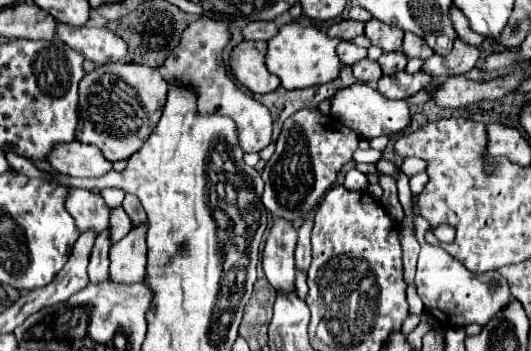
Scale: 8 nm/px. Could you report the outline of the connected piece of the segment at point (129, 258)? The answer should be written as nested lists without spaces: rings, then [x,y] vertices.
[[[142,223],[138,227],[132,227],[132,231],[120,239],[118,243],[112,245],[112,251],[110,251],[110,279],[116,281],[116,283],[142,283],[144,281],[144,275],[146,275],[146,231],[148,231],[148,225]]]

